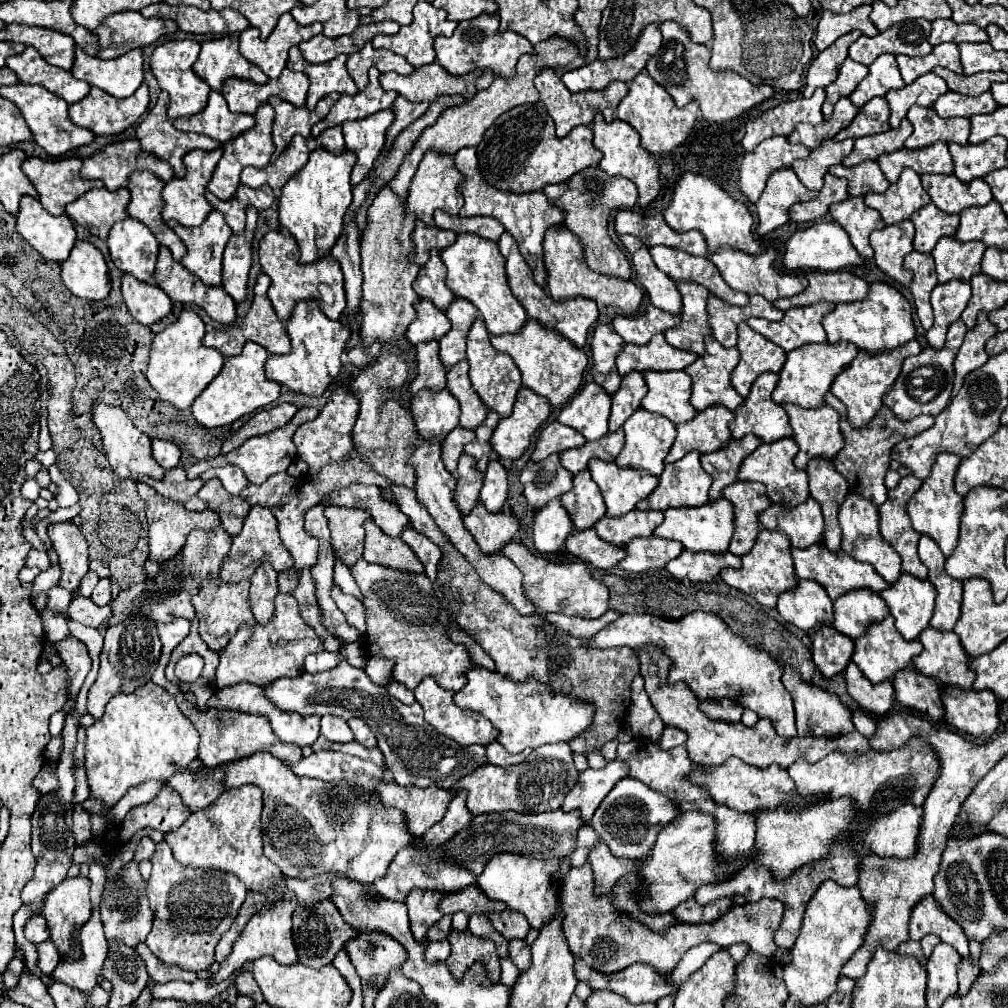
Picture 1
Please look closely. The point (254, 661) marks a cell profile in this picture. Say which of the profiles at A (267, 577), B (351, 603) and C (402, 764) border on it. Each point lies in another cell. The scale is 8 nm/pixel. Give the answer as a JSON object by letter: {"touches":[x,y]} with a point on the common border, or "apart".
{"A":{"touches":[273,614]},"B":"apart","C":{"touches":[282,677]}}

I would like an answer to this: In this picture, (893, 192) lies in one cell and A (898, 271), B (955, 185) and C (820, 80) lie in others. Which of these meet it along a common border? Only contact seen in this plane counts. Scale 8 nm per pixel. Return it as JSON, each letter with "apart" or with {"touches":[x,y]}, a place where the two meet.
{"A":{"touches":[897,222]},"B":{"touches":[924,188]},"C":"apart"}

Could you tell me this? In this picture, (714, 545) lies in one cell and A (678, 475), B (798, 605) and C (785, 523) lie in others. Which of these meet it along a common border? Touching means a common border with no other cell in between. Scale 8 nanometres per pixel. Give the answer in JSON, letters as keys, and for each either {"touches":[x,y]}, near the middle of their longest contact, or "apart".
{"A":{"touches":[687,506]},"B":"apart","C":"apart"}

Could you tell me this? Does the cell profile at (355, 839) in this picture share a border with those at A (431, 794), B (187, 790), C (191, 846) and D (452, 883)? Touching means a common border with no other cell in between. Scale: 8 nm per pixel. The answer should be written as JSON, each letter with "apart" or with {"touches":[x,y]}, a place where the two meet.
{"A":{"touches":[401,811]},"B":{"touches":[224,777]},"C":{"touches":[261,823]},"D":{"touches":[391,862]}}

